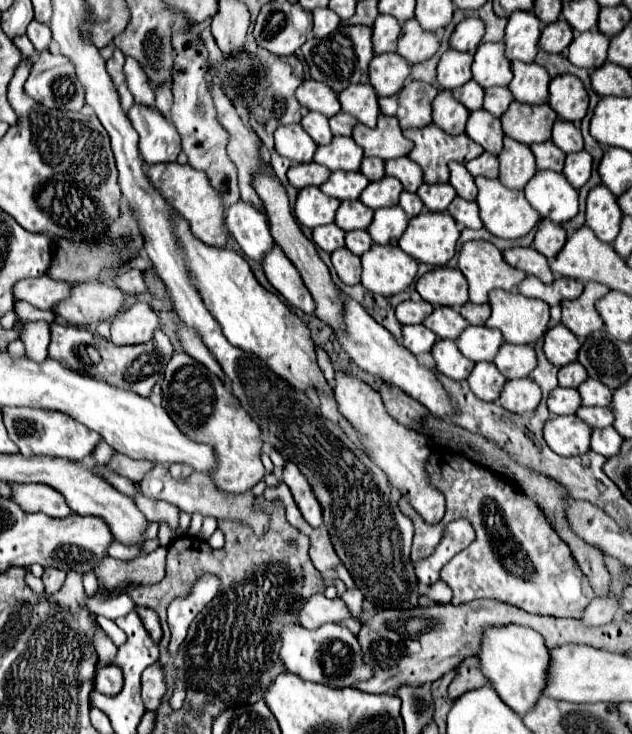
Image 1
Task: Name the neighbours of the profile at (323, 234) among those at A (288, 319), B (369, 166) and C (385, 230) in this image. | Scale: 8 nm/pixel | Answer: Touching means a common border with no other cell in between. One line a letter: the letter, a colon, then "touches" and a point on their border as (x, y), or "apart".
A: apart
B: apart
C: apart

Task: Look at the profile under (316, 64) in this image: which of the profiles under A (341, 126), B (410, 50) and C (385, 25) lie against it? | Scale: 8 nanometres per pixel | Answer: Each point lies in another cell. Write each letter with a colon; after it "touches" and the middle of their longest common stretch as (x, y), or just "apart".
A: apart
B: apart
C: touches (371, 41)

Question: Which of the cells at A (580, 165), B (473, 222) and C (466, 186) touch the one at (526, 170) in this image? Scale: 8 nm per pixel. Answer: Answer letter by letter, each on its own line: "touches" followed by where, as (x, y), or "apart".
A: apart
B: apart
C: apart

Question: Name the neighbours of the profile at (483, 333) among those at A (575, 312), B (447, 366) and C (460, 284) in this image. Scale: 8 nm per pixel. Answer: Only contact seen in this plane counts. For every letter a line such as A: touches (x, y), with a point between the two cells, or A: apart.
A: apart
B: touches (463, 354)
C: apart

